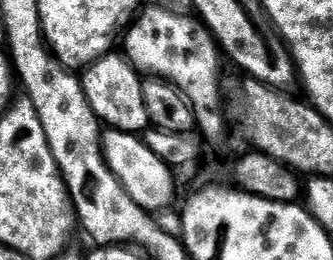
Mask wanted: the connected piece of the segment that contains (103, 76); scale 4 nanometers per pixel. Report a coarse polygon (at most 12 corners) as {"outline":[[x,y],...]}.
{"outline":[[118,52],[81,75],[109,129],[141,135],[152,123],[143,75]]}

